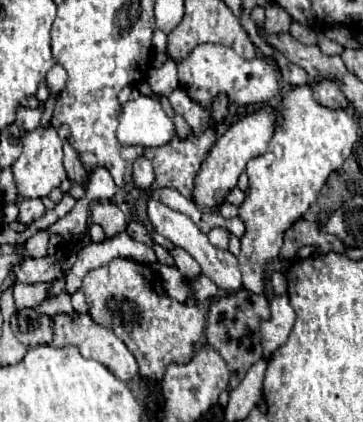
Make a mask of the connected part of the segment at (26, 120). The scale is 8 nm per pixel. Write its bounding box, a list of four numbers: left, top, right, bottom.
[16,103,42,131]

